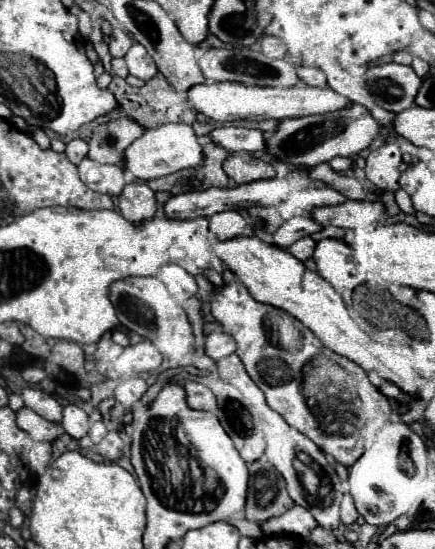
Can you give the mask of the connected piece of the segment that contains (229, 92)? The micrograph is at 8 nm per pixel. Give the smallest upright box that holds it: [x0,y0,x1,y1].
[187,83,351,121]

